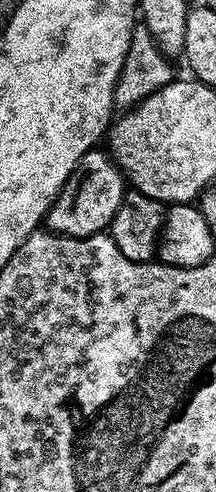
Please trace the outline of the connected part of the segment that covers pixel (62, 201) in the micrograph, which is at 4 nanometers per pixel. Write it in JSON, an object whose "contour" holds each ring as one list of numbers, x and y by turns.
{"contour":[[102,147,89,149,46,213,45,228,62,237,91,237,94,233,109,230,110,221,127,191,128,182,109,152]]}

